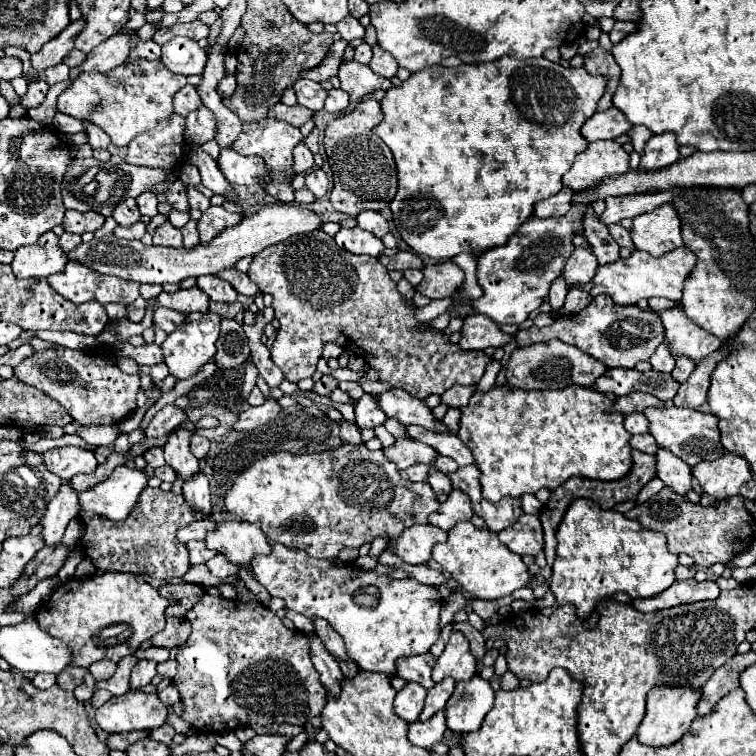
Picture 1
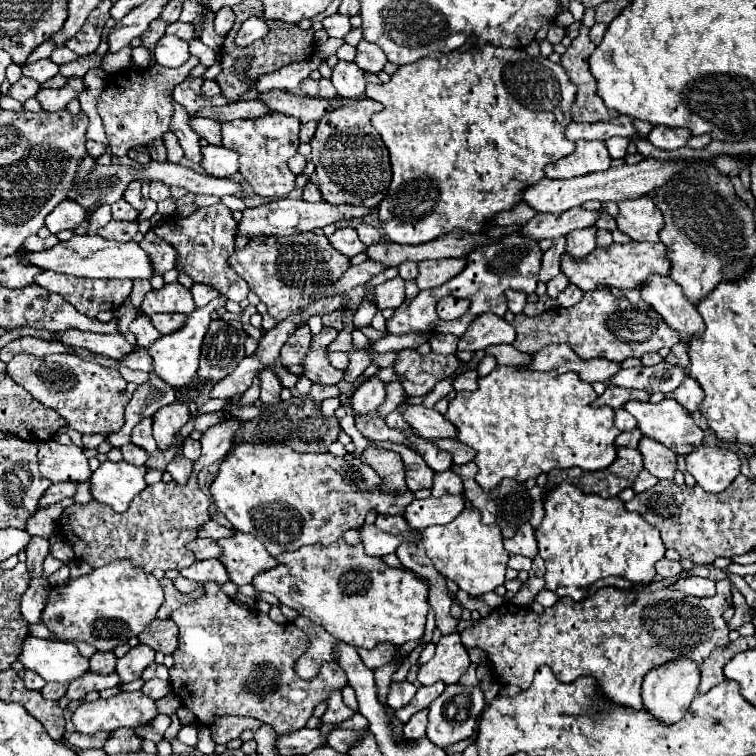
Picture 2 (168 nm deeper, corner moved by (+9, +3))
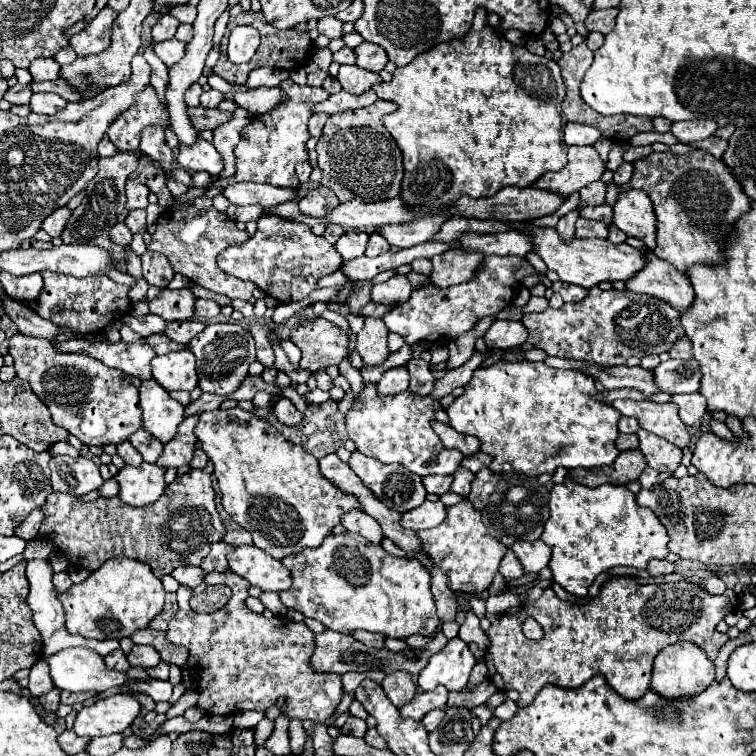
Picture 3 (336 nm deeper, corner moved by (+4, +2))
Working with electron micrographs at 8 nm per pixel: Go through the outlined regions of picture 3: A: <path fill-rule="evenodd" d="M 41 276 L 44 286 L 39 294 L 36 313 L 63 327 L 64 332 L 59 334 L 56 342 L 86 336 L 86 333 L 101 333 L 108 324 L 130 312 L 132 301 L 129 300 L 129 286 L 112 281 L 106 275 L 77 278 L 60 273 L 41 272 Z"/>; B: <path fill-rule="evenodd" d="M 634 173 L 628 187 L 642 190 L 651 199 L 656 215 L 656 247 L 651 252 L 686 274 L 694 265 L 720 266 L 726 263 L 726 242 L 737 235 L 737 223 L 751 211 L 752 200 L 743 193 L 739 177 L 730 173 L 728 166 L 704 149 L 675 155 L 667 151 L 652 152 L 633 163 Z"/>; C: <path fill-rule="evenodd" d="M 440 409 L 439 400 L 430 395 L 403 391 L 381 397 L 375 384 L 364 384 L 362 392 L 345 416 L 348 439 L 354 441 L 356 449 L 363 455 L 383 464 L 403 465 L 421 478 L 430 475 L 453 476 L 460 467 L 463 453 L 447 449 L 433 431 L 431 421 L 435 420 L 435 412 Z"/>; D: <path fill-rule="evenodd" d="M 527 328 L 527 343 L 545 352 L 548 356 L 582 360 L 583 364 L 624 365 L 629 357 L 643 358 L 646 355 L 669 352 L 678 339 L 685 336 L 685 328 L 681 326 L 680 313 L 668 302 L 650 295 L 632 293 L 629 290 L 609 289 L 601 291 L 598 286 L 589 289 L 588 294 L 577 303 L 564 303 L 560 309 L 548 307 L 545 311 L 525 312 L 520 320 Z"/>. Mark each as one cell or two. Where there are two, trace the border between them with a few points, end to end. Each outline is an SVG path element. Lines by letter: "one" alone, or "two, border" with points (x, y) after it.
A: one
B: one
C: one
D: one

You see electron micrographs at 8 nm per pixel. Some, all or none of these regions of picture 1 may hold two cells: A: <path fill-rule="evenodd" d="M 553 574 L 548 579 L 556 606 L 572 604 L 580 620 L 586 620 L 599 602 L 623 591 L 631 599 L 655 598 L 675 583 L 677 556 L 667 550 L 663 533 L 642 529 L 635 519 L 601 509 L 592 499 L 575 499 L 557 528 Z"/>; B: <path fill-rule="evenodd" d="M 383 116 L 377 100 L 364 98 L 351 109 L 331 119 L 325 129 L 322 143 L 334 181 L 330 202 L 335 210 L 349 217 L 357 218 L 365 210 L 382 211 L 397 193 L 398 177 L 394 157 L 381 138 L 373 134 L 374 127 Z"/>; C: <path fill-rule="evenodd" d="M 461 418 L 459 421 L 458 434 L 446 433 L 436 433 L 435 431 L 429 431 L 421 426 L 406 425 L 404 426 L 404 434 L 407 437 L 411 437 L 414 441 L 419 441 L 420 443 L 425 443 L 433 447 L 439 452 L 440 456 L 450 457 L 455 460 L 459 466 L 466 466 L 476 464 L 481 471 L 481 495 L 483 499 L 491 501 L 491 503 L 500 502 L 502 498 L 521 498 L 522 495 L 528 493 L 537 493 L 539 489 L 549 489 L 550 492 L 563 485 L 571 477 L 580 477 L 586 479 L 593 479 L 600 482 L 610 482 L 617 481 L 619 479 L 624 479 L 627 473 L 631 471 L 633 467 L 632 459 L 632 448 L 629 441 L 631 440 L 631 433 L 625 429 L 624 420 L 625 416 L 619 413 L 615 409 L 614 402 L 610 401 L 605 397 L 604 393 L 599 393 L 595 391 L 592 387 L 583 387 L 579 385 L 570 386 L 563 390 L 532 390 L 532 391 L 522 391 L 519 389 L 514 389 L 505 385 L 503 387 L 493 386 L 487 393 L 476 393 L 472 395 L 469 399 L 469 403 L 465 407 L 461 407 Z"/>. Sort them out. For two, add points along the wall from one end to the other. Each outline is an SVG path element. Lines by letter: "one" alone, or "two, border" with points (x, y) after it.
A: one
B: one
C: two, border (458, 434), (458, 438), (471, 452), (474, 463)

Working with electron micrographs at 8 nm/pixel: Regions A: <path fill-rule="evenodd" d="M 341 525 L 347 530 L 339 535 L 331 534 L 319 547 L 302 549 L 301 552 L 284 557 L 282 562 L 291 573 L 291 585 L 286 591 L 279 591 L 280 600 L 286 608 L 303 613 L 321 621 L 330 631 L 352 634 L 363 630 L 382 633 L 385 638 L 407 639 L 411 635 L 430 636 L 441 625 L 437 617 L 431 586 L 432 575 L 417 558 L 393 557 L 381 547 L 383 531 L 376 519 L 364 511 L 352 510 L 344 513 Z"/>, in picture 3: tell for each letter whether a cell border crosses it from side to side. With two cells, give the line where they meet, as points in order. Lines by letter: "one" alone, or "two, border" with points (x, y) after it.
A: two, border (347, 532), (352, 531), (361, 534), (370, 542), (380, 544)

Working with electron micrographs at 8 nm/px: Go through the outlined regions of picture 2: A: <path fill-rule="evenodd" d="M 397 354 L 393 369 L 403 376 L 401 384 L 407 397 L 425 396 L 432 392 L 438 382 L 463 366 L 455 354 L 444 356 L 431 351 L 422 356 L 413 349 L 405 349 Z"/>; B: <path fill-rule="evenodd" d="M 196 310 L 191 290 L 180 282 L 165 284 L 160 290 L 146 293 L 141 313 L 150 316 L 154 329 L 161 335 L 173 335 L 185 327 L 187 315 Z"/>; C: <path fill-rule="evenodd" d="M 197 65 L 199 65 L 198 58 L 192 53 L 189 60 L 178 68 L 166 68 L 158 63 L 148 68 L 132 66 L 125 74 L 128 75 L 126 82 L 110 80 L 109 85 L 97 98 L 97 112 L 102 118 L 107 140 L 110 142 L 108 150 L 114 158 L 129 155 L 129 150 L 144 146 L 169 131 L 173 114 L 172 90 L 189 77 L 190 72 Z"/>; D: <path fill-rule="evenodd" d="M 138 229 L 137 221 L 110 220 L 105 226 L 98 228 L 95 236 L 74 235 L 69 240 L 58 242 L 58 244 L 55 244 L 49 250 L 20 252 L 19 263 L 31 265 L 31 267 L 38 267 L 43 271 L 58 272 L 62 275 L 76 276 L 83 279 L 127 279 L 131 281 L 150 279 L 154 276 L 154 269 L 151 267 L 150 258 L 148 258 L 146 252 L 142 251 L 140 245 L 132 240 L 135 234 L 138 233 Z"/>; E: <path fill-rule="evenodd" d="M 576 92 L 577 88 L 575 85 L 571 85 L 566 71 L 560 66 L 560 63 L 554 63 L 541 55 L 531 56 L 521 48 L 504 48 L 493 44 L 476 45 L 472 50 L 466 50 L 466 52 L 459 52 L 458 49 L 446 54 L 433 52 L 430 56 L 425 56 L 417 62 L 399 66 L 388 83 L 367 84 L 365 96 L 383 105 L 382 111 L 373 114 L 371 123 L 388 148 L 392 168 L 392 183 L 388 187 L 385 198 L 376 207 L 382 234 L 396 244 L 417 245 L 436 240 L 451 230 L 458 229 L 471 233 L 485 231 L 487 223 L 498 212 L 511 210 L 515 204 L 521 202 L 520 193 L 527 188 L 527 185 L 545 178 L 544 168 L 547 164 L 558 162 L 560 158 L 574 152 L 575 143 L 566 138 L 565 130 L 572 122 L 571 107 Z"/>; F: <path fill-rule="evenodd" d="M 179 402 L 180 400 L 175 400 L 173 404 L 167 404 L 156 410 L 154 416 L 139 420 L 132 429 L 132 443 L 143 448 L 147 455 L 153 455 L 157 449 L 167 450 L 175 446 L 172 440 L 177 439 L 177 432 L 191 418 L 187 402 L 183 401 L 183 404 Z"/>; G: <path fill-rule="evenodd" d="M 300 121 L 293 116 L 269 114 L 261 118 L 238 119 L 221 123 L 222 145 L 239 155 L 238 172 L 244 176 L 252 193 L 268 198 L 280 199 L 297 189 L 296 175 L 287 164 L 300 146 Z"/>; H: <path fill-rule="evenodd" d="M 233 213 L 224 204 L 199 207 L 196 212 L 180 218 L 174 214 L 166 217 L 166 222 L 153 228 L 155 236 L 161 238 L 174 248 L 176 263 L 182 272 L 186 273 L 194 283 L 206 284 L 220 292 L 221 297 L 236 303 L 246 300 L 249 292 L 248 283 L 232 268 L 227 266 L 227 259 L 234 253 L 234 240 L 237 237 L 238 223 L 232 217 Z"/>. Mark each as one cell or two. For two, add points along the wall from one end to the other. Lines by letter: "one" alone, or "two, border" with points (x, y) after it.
A: one
B: two, border (149, 315), (156, 312), (178, 312), (186, 315)
C: one
D: two, border (96, 235), (116, 241), (131, 240)
E: one
F: two, border (151, 417), (150, 431), (157, 448)
G: one
H: one

